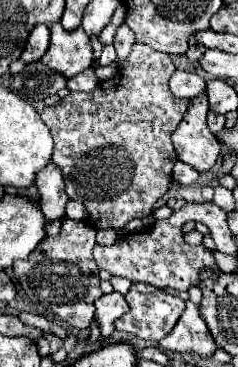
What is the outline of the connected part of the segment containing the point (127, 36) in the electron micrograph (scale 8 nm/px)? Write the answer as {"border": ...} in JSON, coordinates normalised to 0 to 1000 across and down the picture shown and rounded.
{"border":[[[508,68],[500,79],[492,79],[492,90],[483,90],[483,134],[492,134],[492,155],[500,161],[525,161],[542,144],[550,144],[550,134],[559,134],[559,123],[567,123],[567,95],[559,95],[559,84],[542,84],[542,74],[534,68]]]}

